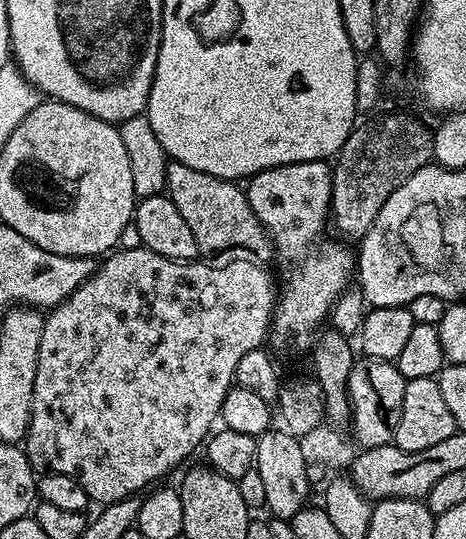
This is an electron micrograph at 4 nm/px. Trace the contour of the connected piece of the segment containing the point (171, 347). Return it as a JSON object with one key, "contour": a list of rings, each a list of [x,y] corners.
{"contour":[[[141,246],[124,248],[111,251],[69,298],[45,313],[28,429],[29,451],[35,457],[38,455],[47,464],[45,467],[49,471],[68,474],[68,478],[80,482],[87,497],[91,501],[99,500],[102,506],[115,504],[129,496],[138,496],[143,490],[157,485],[161,476],[168,475],[177,464],[184,463],[197,448],[199,451],[203,447],[222,415],[222,403],[235,383],[234,375],[240,358],[244,358],[248,350],[256,350],[267,343],[276,307],[276,280],[262,264],[232,262],[225,266],[215,266],[210,262],[164,258],[164,254],[156,254],[151,248]]]}

